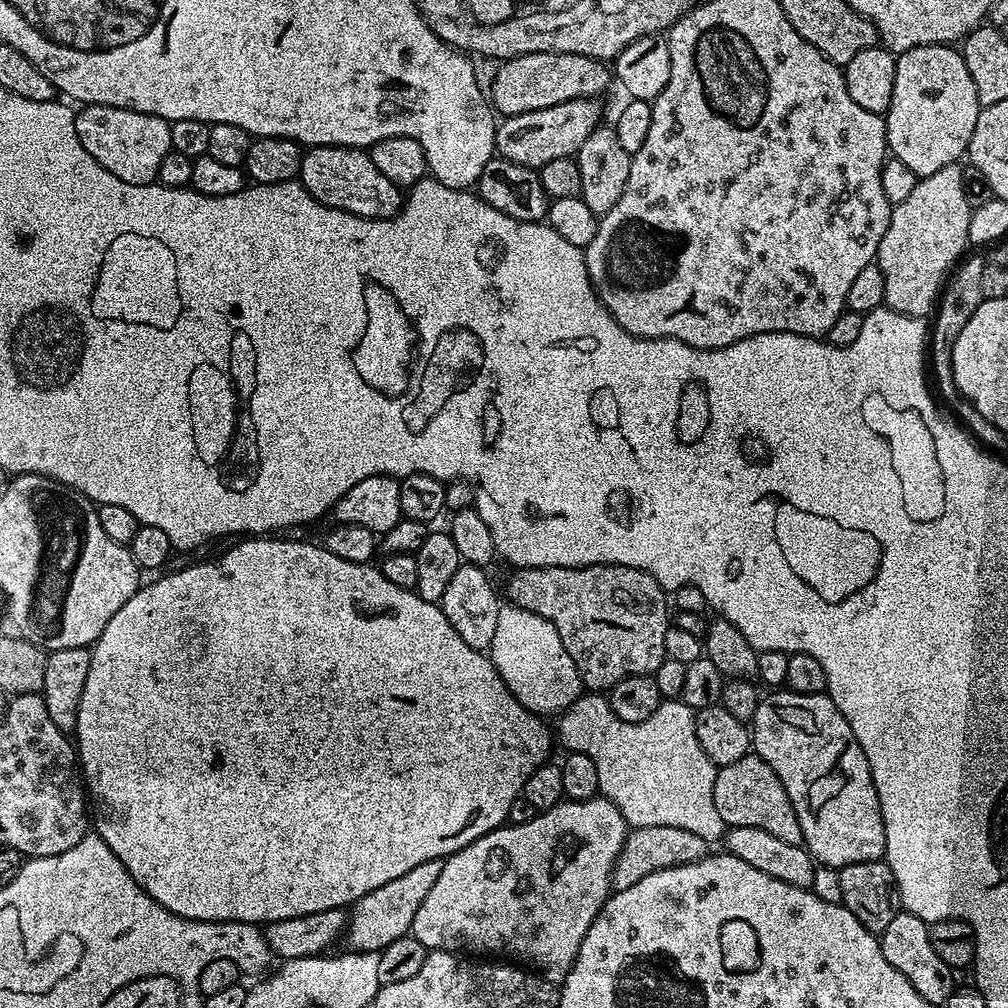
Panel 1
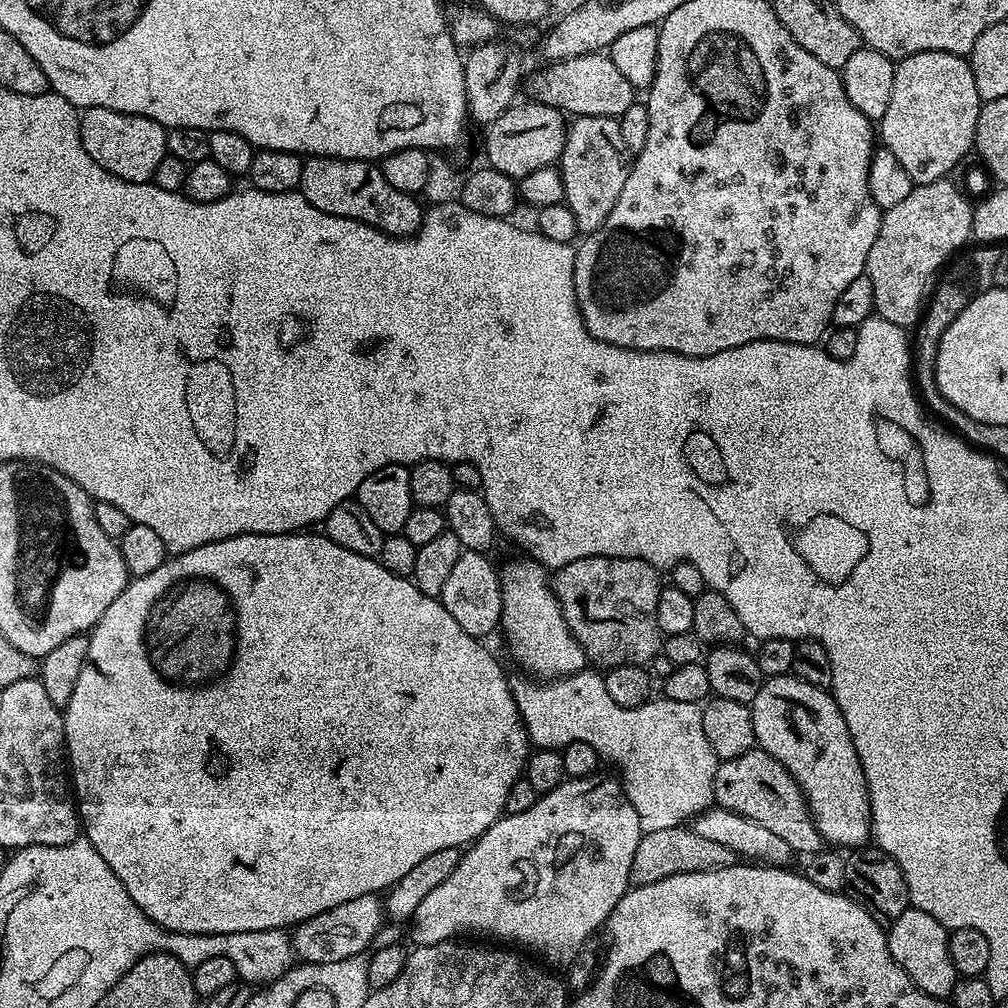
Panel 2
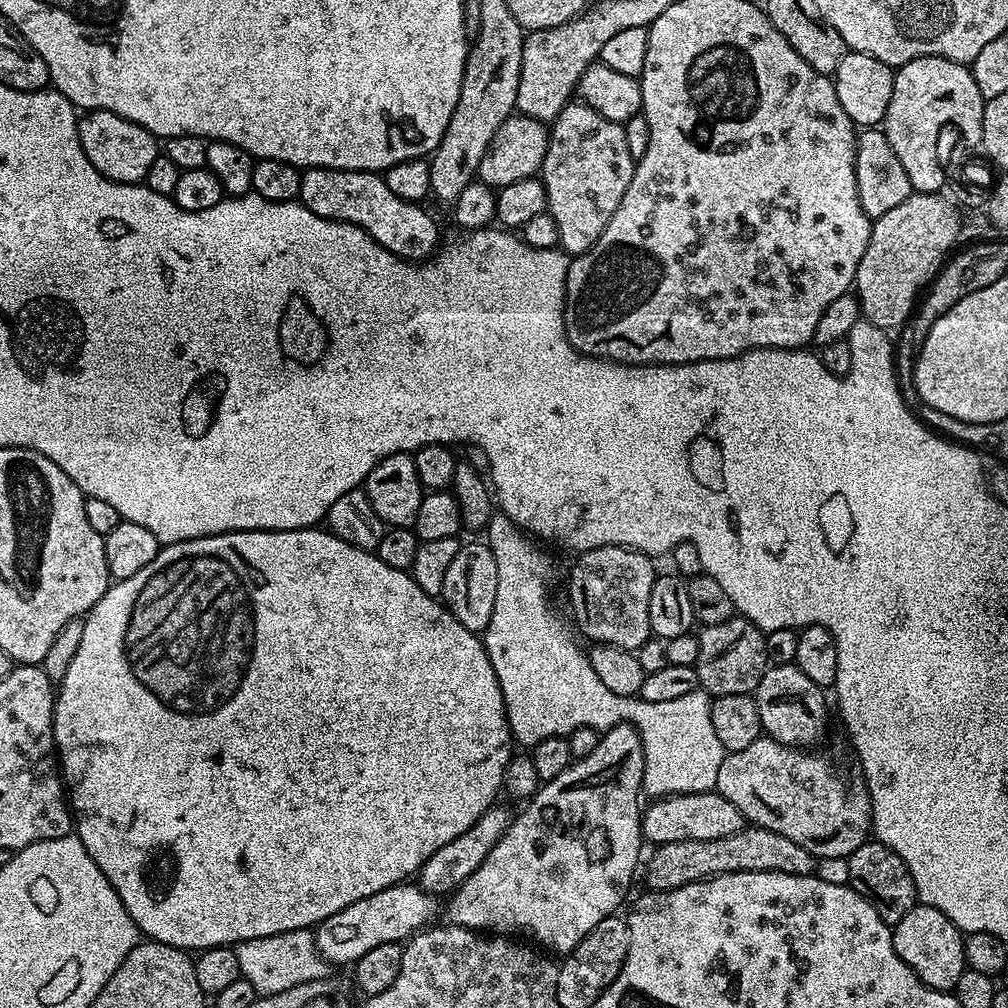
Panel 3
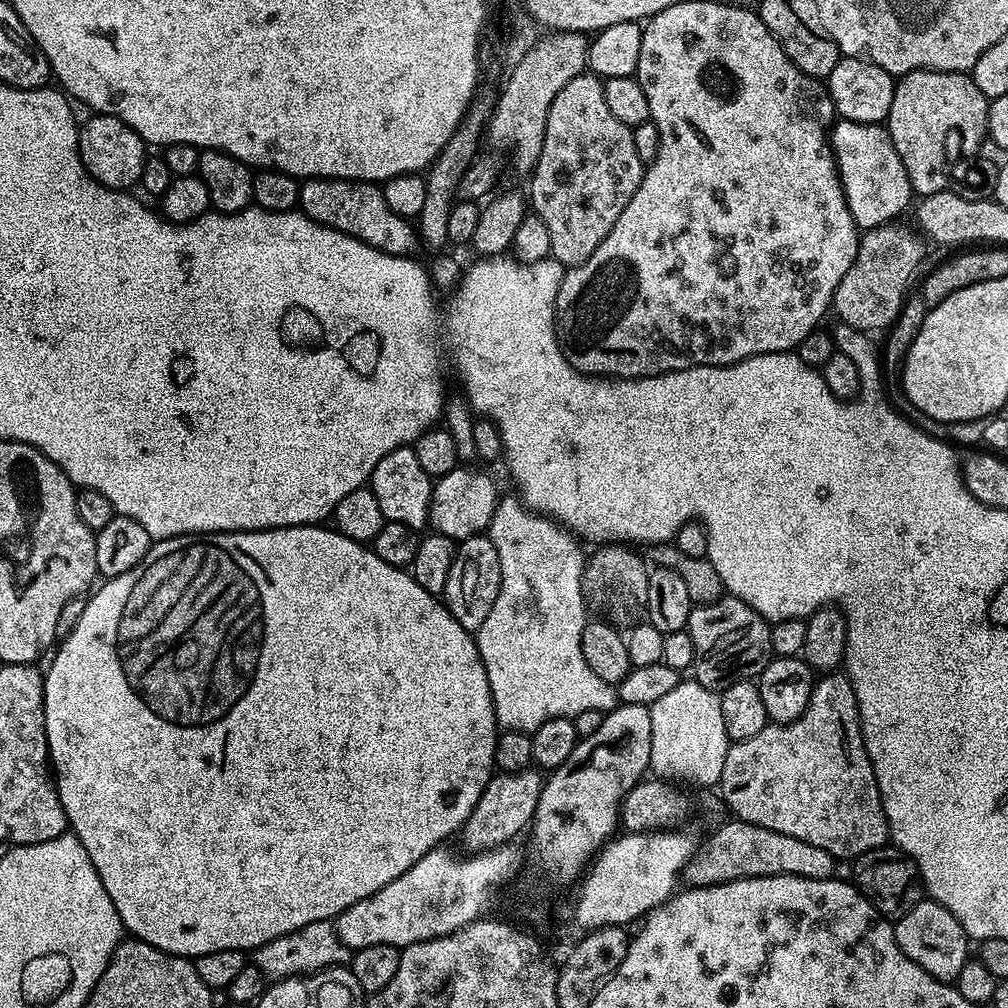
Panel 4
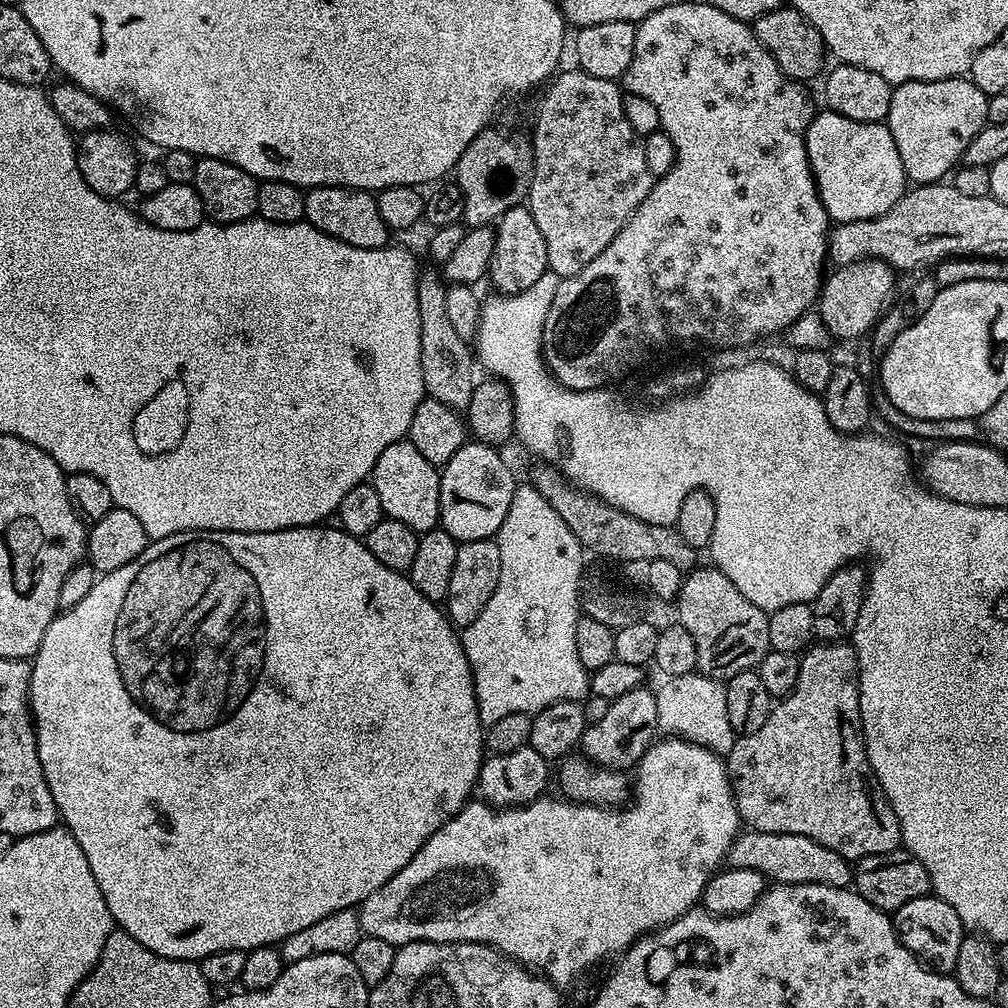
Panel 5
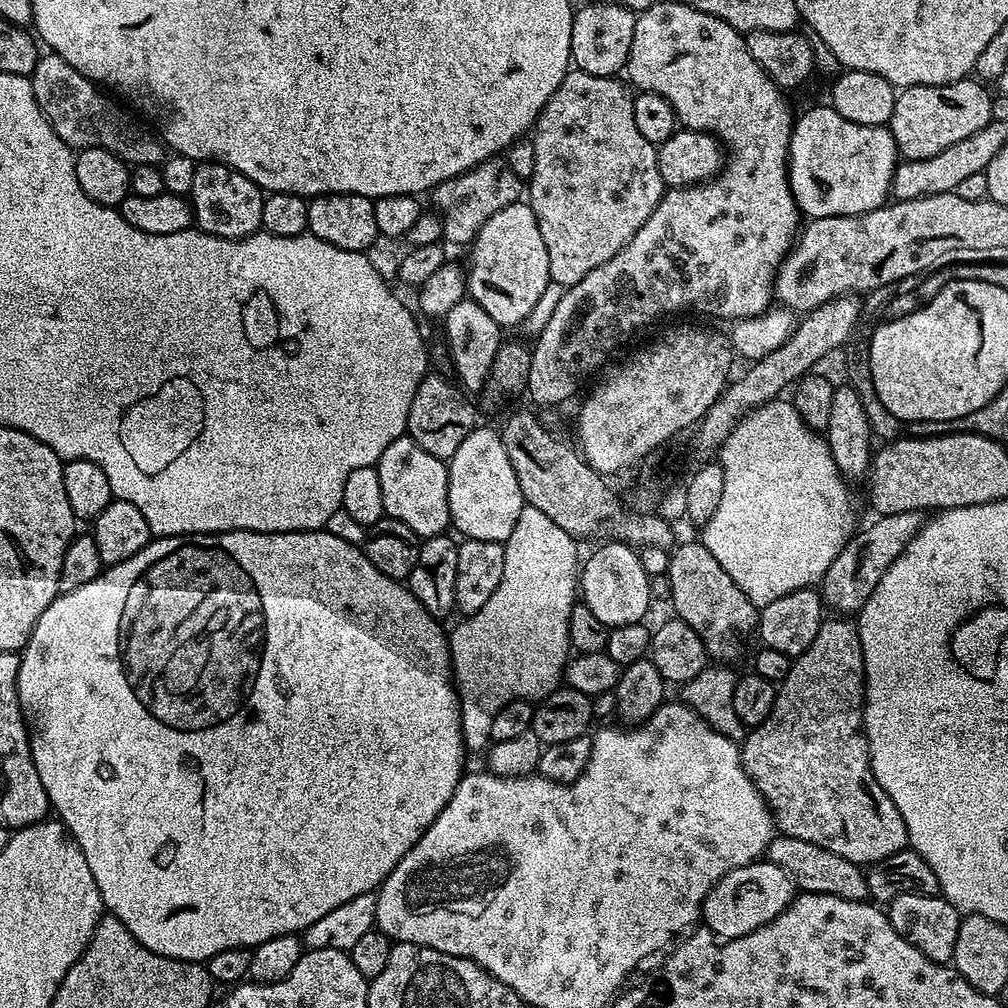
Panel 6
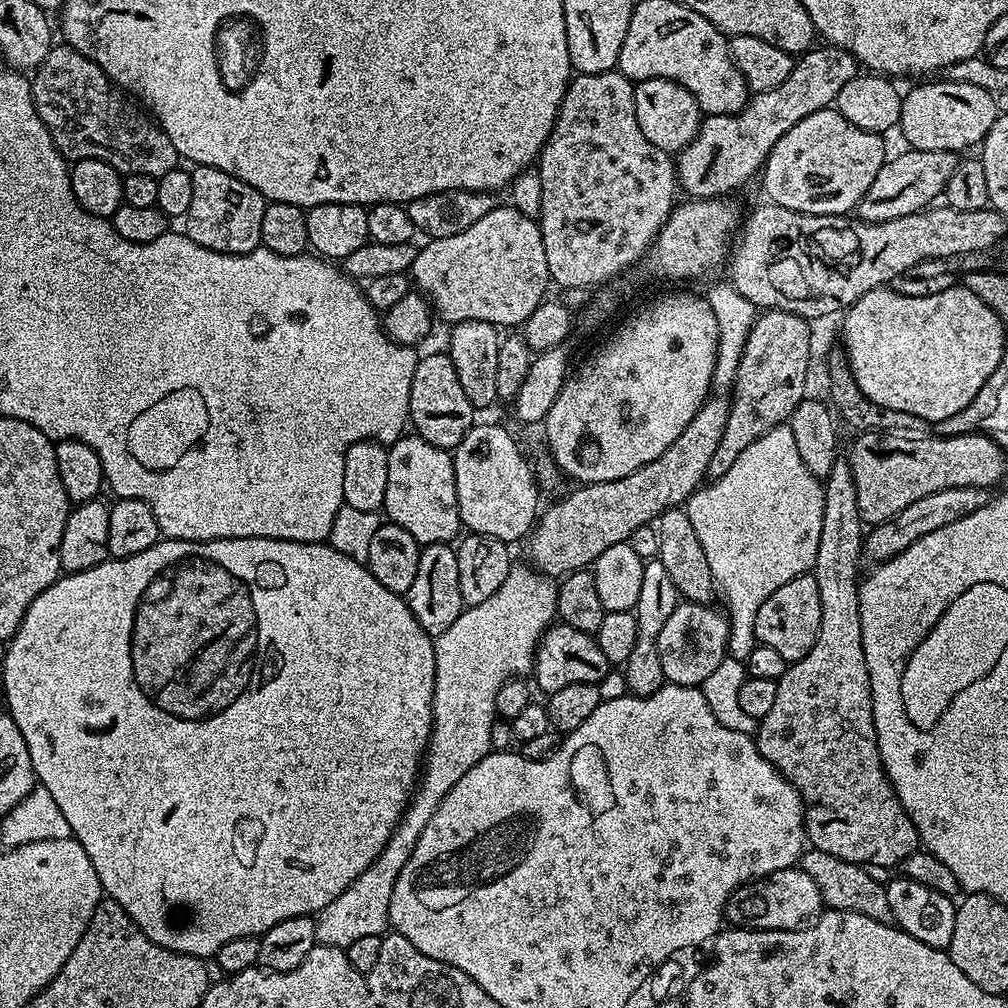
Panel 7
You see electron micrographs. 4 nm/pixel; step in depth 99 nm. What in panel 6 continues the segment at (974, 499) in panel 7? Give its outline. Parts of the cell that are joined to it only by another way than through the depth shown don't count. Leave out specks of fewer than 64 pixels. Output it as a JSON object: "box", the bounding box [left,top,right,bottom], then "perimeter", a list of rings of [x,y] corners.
{"box":[818,512,922,614],"perimeter":[[[919,512],[877,515],[875,519],[869,528],[861,527],[853,535],[847,546],[838,554],[838,558],[830,562],[823,580],[818,585],[825,605],[831,611],[832,608],[836,611],[833,613],[859,614],[862,606],[866,606],[870,594],[874,594],[874,586],[882,582],[882,574],[890,570],[892,563],[904,553],[904,548],[919,534],[922,527],[922,516]]]}

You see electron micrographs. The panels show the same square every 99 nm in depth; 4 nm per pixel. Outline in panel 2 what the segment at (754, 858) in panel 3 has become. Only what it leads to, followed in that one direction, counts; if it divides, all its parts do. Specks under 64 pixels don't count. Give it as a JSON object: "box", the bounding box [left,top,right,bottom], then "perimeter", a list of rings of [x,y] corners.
{"box":[629,826,737,886],"perimeter":[[[681,826],[670,830],[654,830],[641,835],[638,850],[634,850],[634,862],[630,862],[629,885],[650,886],[650,882],[662,882],[674,874],[694,874],[706,870],[718,870],[737,863],[737,856],[726,846],[702,838],[691,827]]]}

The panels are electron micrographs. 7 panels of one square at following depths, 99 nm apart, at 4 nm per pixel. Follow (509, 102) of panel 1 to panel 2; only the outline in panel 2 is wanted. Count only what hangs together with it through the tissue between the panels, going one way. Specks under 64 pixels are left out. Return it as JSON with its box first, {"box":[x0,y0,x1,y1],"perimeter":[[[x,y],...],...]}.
{"box":[526,52,637,118],"perimeter":[[[604,52],[582,54],[578,58],[557,60],[547,65],[545,72],[537,76],[527,77],[526,88],[533,101],[545,104],[551,108],[558,108],[569,117],[578,116],[611,116],[619,118],[630,110],[630,106],[637,103],[637,89],[622,78],[618,66],[614,66],[611,55]]]}

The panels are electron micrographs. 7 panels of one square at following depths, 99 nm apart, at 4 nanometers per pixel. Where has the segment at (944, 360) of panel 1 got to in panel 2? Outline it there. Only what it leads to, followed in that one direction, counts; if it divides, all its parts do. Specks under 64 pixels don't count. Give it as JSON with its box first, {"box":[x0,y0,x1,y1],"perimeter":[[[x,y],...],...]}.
{"box":[914,246,999,410],"perimeter":[[[976,246],[973,252],[967,252],[957,255],[947,271],[939,277],[924,309],[924,315],[920,317],[920,323],[914,328],[914,384],[923,407],[928,410],[932,407],[932,400],[940,400],[942,396],[936,381],[938,342],[942,334],[946,334],[950,322],[954,322],[954,318],[958,318],[958,314],[962,314],[962,310],[966,310],[966,306],[970,306],[970,302],[978,298],[978,294],[993,287],[994,262],[998,262],[999,251],[992,246]]]}

